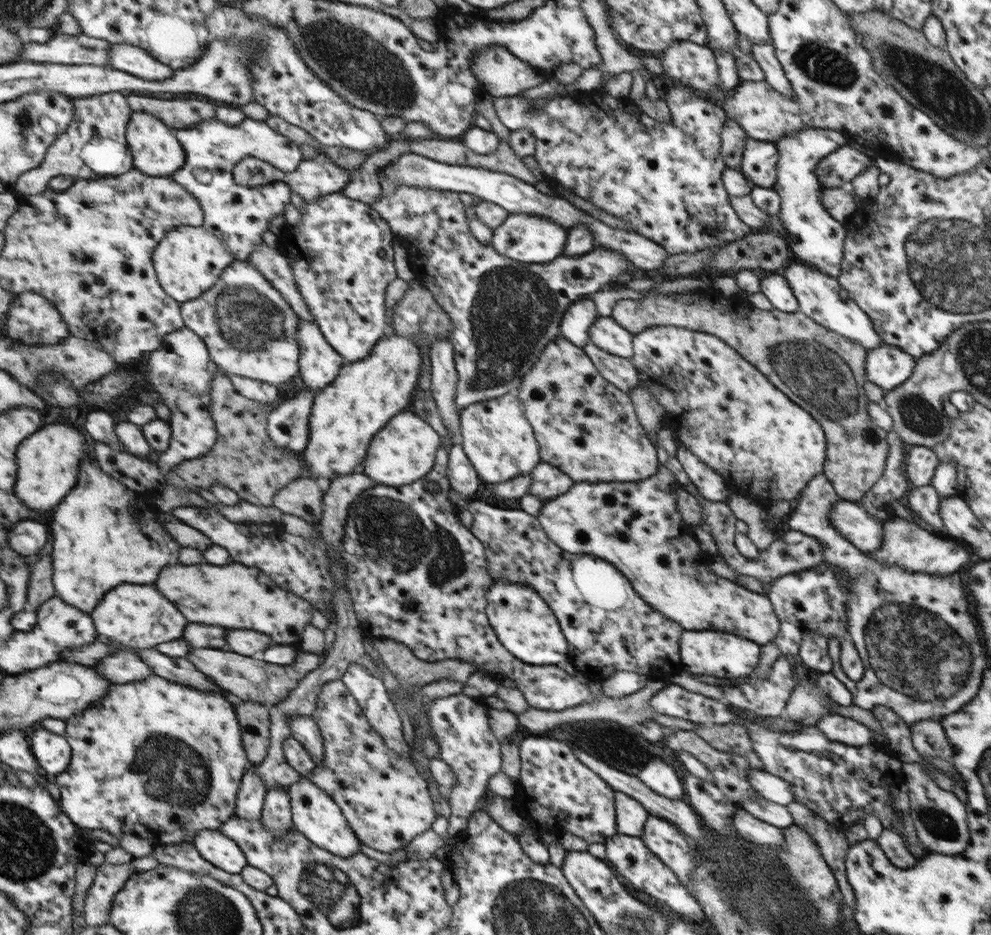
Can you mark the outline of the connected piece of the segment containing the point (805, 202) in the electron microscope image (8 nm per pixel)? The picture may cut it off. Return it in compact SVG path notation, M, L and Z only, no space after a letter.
M803 128L799 133L784 137L773 144L777 147L779 158L776 165L776 182L771 188L780 197L777 216L792 258L837 278L845 230L819 204L819 189L822 187L817 182L817 176L813 176L813 170L816 170L817 163L825 158L825 155L835 151L837 147L846 145L847 139L834 130Z

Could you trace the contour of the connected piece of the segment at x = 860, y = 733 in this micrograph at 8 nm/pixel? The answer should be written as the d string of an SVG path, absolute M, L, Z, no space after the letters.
M835 713L821 716L814 725L814 730L823 733L829 740L846 745L859 747L872 743L872 732L867 727Z

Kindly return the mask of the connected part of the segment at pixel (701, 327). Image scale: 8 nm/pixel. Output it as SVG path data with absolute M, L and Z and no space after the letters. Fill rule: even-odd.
M712 287L697 288L693 290L693 296L701 296L701 308L683 302L678 294L644 291L639 299L615 302L611 317L633 335L649 327L660 326L679 326L695 332L711 333L741 352L745 360L753 360L753 364L757 364L757 368L761 368L761 372L765 372L765 376L769 376L769 380L773 380L785 396L793 396L801 408L817 416L827 441L827 458L822 473L831 482L836 496L853 503L863 499L884 474L888 449L886 432L873 423L865 412L861 384L867 380L864 376L867 349L857 341L817 324L800 310L792 313L775 309L753 310L753 304L745 304L746 300L741 300L742 293L727 295ZM721 300L737 300L737 317L736 313L732 316L719 313ZM741 316L747 316L747 324L739 324Z

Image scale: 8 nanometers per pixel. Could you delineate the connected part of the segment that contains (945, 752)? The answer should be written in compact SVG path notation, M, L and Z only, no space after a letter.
M919 720L909 727L911 744L920 757L941 758L951 762L953 755L952 745L948 743L944 728L935 720Z

